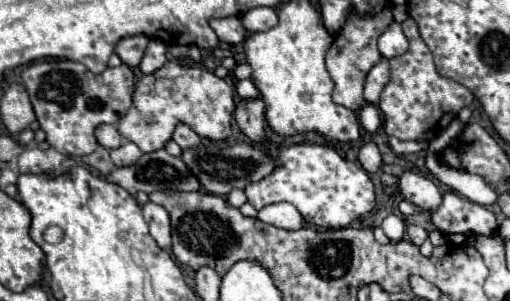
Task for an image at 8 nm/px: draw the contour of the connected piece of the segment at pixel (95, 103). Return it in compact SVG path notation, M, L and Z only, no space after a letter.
M44 60L44 62L34 62L34 64L26 66L22 70L22 82L24 82L28 96L30 96L30 102L34 106L36 120L40 122L40 128L46 132L46 142L64 156L92 154L98 148L94 128L102 122L104 124L116 124L126 114L126 110L130 108L132 92L134 92L134 72L126 64L122 64L118 68L106 68L102 74L92 74L80 62Z

